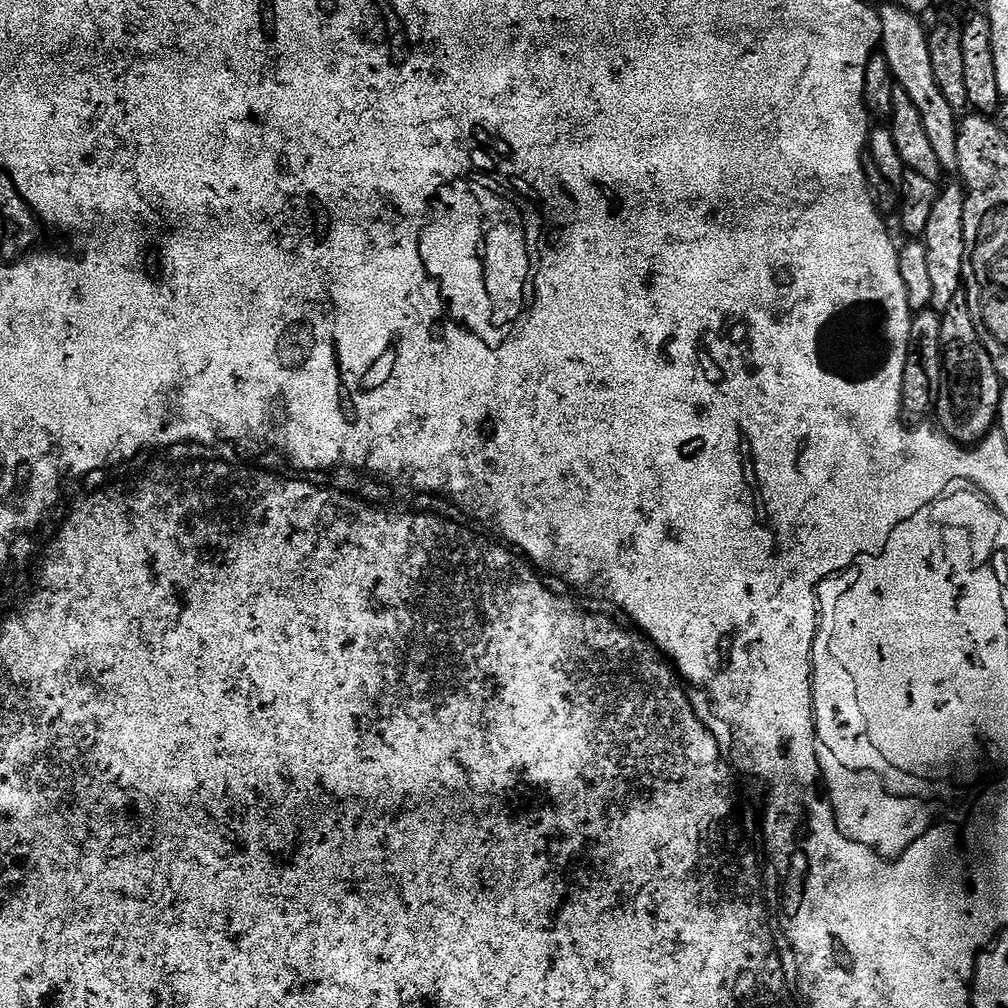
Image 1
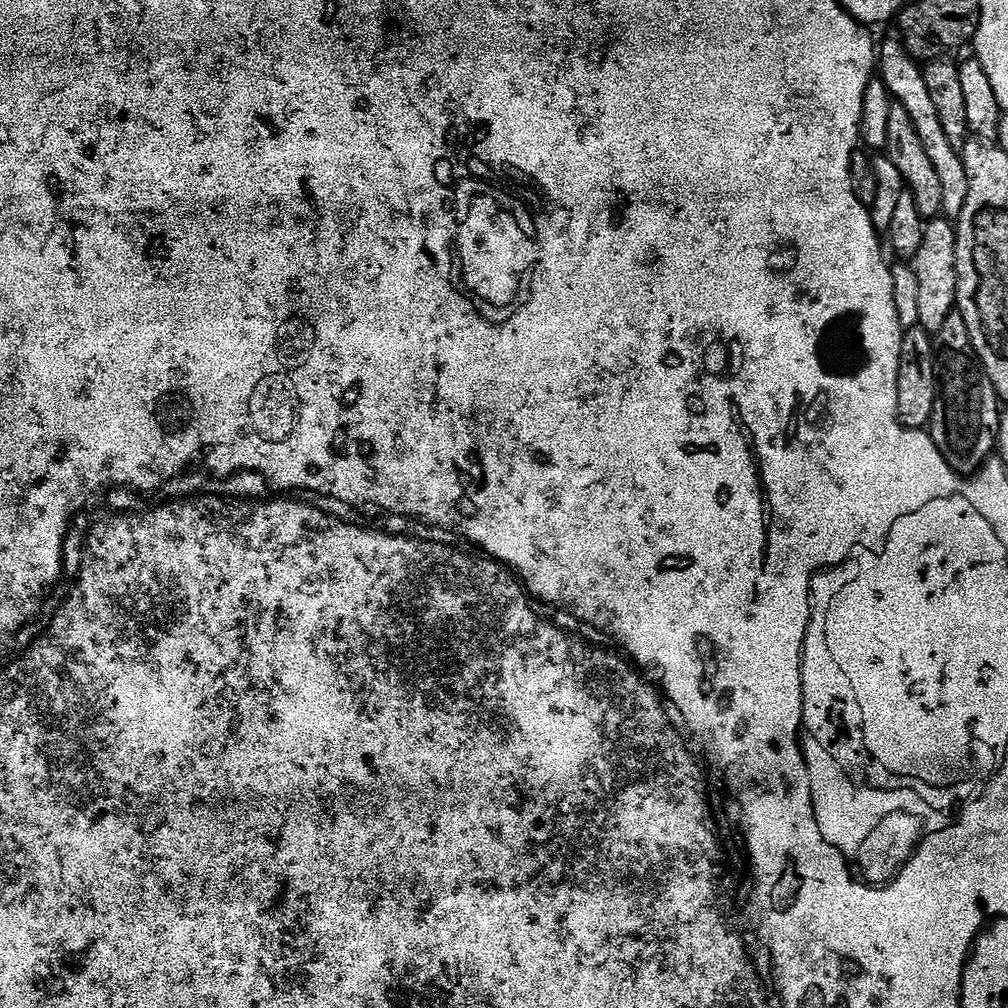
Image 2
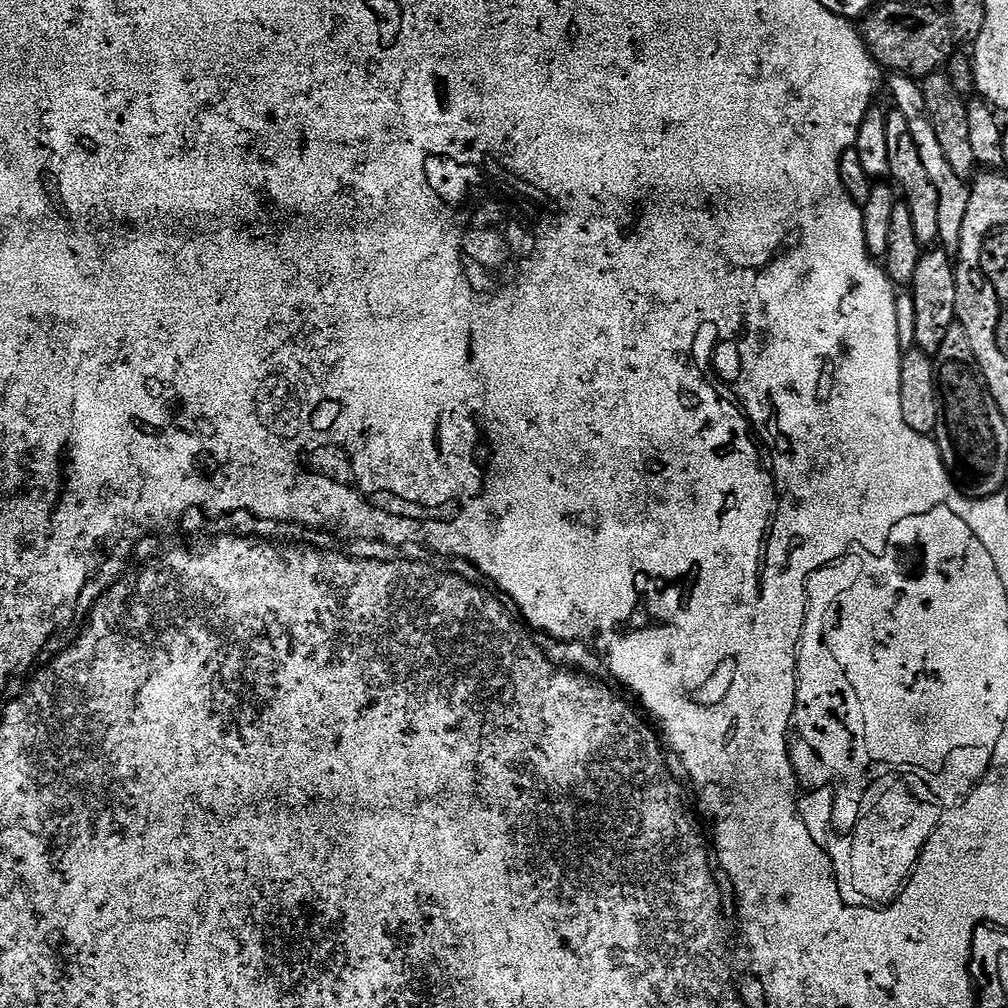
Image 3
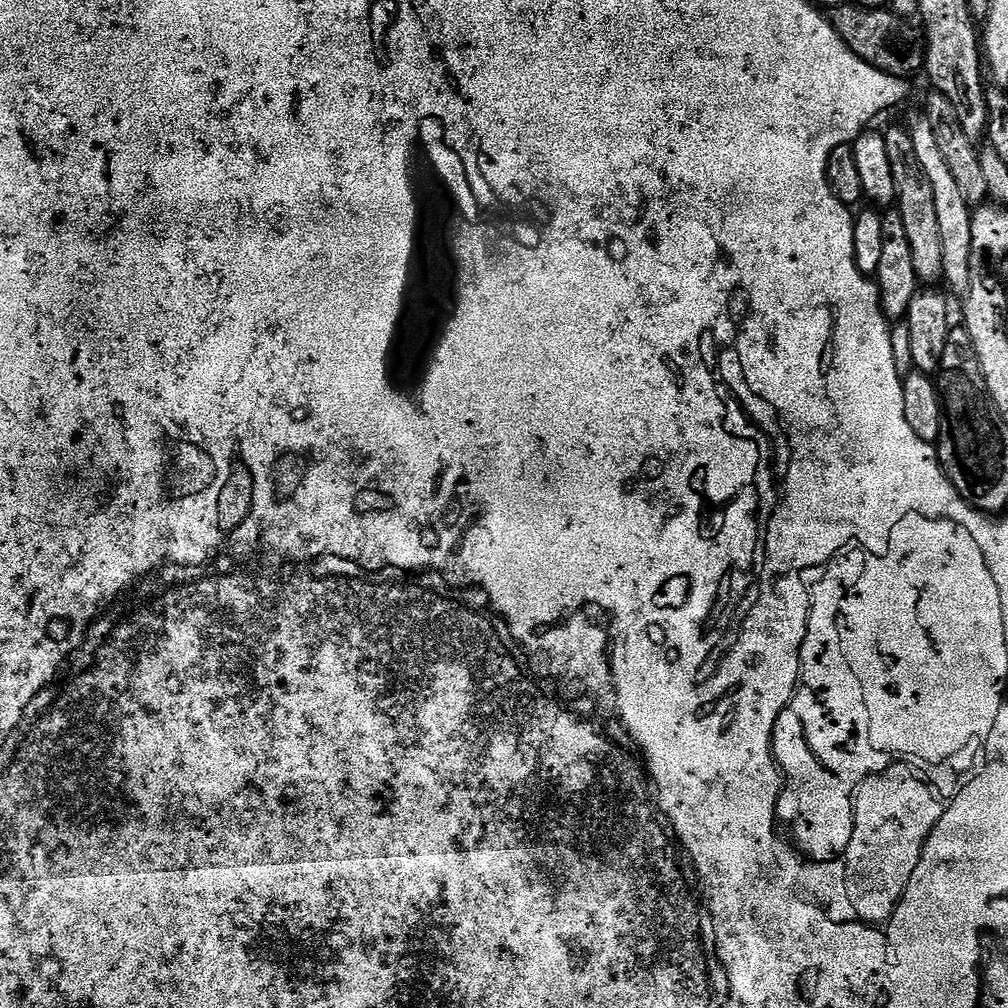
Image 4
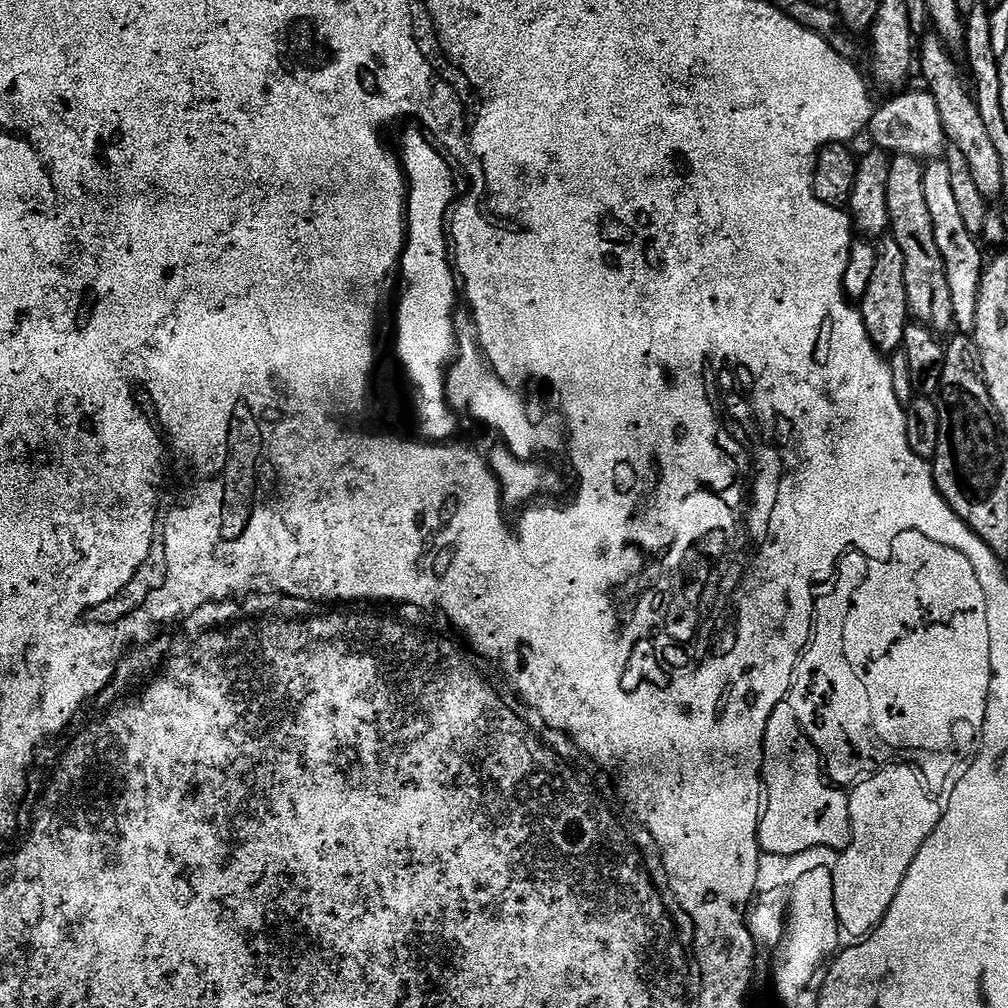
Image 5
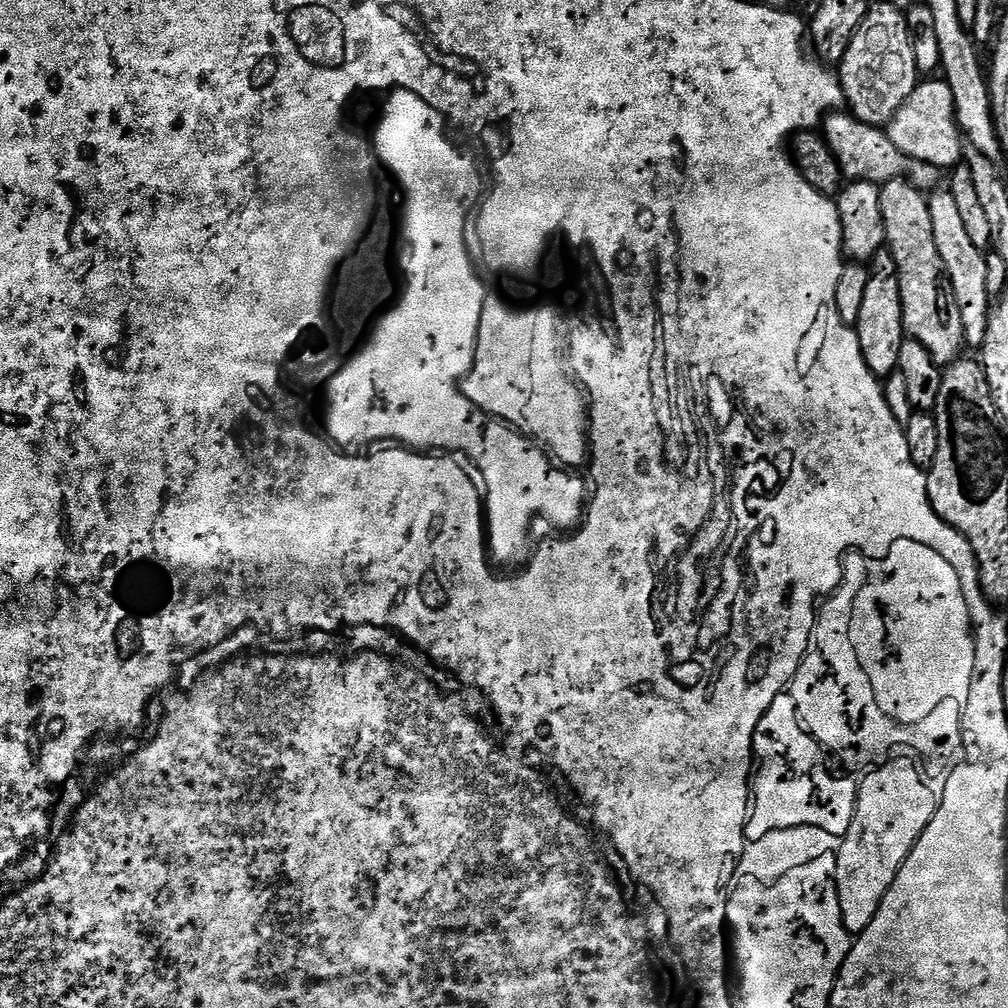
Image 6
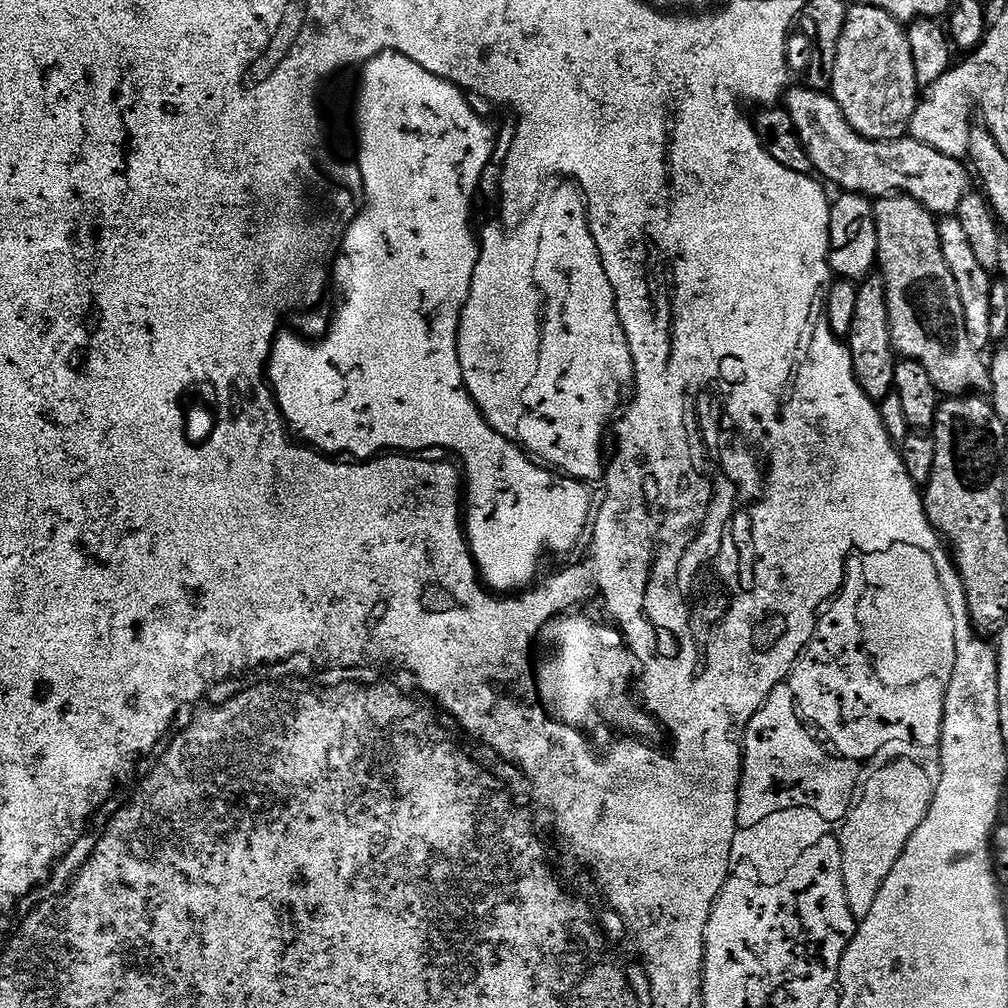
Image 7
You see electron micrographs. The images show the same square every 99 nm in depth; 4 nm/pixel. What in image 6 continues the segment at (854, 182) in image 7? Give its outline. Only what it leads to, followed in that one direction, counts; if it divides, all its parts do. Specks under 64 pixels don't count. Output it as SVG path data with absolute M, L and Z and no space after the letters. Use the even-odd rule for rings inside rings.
M833 110L822 121L822 135L830 146L838 166L844 171L849 181L868 180L871 184L885 185L890 180L907 178L915 188L928 194L939 189L941 169L933 164L911 160L904 156L894 142L890 142L887 131L883 127L864 124L855 116L844 110Z

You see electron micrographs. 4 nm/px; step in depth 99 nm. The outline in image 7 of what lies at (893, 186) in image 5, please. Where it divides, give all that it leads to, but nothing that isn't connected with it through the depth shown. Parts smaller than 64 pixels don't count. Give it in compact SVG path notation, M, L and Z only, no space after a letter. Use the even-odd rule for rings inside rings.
M893 194L890 196L881 196L874 204L874 222L878 230L878 261L879 275L884 278L886 286L886 310L890 314L890 334L892 335L892 347L897 353L906 360L920 360L922 366L926 366L926 374L930 374L930 382L934 382L936 391L945 397L967 396L969 394L984 394L992 387L992 378L990 375L989 365L983 360L981 349L974 346L974 342L970 342L970 334L966 330L966 314L962 310L962 298L958 294L958 282L954 278L954 274L950 274L950 266L946 266L946 254L942 254L942 242L940 241L940 225L937 217L929 212L927 208L923 208L914 198L909 196L901 196Z

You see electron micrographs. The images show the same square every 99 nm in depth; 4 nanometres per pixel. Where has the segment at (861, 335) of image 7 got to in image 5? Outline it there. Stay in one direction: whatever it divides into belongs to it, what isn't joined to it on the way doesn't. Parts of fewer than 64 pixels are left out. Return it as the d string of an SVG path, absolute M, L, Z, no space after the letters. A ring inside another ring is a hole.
M891 234L879 237L875 245L874 271L870 278L870 286L866 286L866 294L858 301L858 307L874 346L881 354L891 354L903 345L906 326L910 322L904 277L904 255L902 246L898 246L898 242Z

